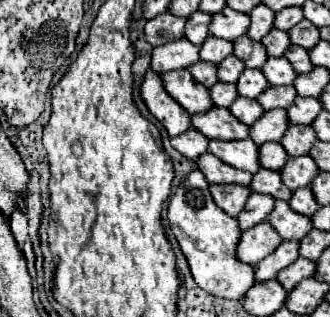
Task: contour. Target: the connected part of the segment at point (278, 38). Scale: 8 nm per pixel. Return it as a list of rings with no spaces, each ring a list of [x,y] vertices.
[[[272,28],[260,42],[264,44],[268,56],[282,56],[286,52],[286,48],[290,46],[288,44],[288,34],[282,32],[282,30],[276,30],[276,28]]]

